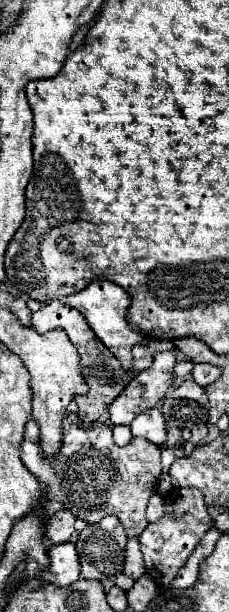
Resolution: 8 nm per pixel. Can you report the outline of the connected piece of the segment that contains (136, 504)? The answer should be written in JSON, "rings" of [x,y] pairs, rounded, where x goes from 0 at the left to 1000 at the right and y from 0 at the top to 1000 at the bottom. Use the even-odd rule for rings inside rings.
{"rings":[[[297,675],[279,681],[279,724],[271,737],[236,753],[183,743],[170,722],[170,698],[127,686],[105,698],[105,724],[87,730],[87,750],[105,763],[201,796],[218,815],[271,819],[297,835],[358,845],[384,855],[428,855],[463,842],[507,842],[559,877],[611,874],[638,851],[646,815],[681,806],[699,763],[699,730],[655,727],[620,714],[576,714],[559,727],[515,730],[489,721],[489,704],[454,691],[410,691],[402,701],[358,701],[332,678]]]}

